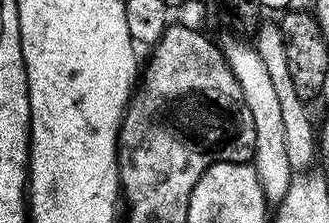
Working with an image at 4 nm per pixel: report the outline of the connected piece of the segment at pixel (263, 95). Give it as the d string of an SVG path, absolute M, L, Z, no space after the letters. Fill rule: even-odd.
M230 40L221 45L232 74L236 74L236 82L240 82L240 90L244 94L244 102L248 102L248 110L252 110L252 122L256 122L256 150L253 166L260 178L260 186L266 195L266 203L277 206L288 194L288 186L293 182L296 173L290 168L287 157L287 145L284 138L283 115L280 114L279 96L272 86L271 75L261 61L260 54L249 43L241 44L238 40Z

